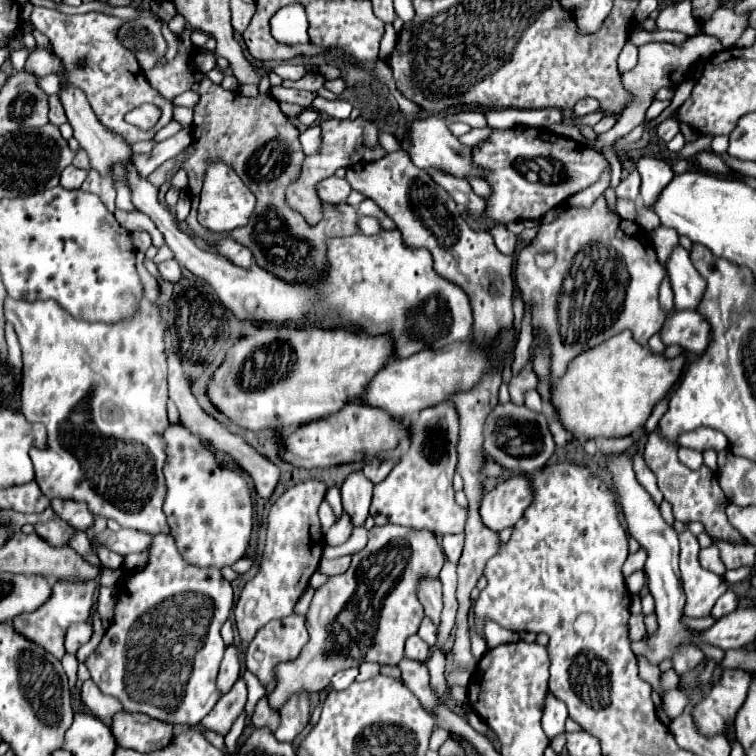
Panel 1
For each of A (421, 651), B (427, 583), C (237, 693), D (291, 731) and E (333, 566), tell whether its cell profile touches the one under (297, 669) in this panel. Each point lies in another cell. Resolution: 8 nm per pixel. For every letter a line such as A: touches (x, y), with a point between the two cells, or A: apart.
A: touches (404, 644)
B: touches (416, 591)
C: apart
D: touches (292, 695)
E: touches (345, 570)

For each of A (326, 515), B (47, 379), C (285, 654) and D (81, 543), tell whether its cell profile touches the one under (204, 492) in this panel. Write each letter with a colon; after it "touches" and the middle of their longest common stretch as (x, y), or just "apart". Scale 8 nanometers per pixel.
A: apart
B: touches (164, 479)
C: apart
D: apart

